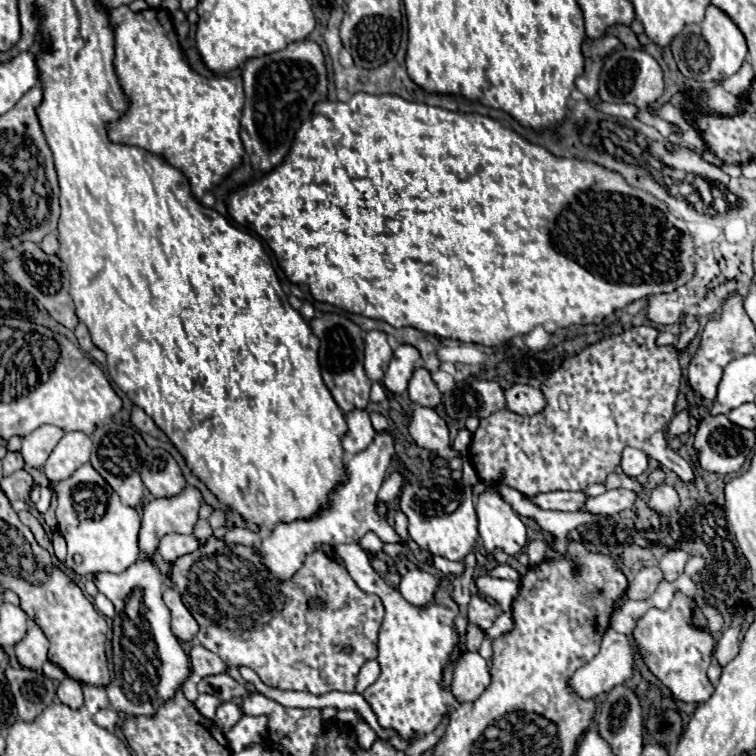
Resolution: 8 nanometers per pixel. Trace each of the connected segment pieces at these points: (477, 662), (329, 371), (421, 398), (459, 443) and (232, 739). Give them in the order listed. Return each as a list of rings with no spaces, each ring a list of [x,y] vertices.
[[[464,651],[454,669],[452,693],[458,701],[474,701],[490,683],[490,669],[480,653]]]
[[[322,313],[310,319],[310,329],[312,333],[320,339],[320,351],[318,351],[318,361],[320,361],[320,371],[326,387],[330,389],[334,401],[338,407],[348,413],[354,409],[366,409],[368,405],[368,395],[370,395],[370,385],[372,381],[368,375],[364,375],[364,339],[362,339],[362,329],[348,317],[340,313]]]
[[[420,367],[414,371],[410,383],[408,383],[408,393],[410,393],[410,401],[422,405],[422,407],[438,407],[440,405],[440,399],[442,399],[442,393],[438,391],[436,383],[432,381],[430,373]]]
[[[464,427],[458,431],[456,439],[454,439],[454,449],[462,455],[462,457],[468,457],[468,445],[470,445],[470,439],[472,439],[472,433]]]
[[[240,707],[240,713],[242,713],[240,721],[226,733],[226,741],[234,753],[242,751],[244,747],[250,747],[250,745],[264,743],[266,735],[268,735],[268,731],[266,731],[268,719],[266,717],[246,715],[242,707]]]

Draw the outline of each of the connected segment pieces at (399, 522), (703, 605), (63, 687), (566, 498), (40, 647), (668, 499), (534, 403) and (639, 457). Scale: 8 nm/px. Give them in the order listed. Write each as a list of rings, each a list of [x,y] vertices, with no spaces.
[[[398,509],[398,513],[396,513],[396,517],[394,517],[394,531],[400,535],[400,543],[402,545],[408,545],[408,519],[406,519],[406,515]]]
[[[696,598],[696,602],[707,620],[710,631],[720,631],[724,623],[721,613],[715,607],[708,605],[704,598]]]
[[[66,677],[58,687],[58,699],[72,709],[79,708],[79,697],[83,697],[80,683]]]
[[[554,491],[554,493],[540,493],[532,499],[534,505],[540,509],[556,509],[556,511],[578,511],[584,507],[584,499],[588,495],[584,491]]]
[[[30,621],[26,637],[16,645],[18,663],[26,669],[40,671],[42,665],[48,661],[46,653],[48,653],[48,639],[42,633],[42,629],[34,621]]]
[[[660,485],[650,493],[648,505],[658,515],[674,515],[680,507],[680,499],[678,499],[678,493],[674,487]]]
[[[514,385],[506,389],[506,401],[506,407],[518,415],[536,415],[546,407],[542,391],[530,385]]]
[[[626,447],[622,453],[622,471],[628,477],[640,477],[648,469],[648,457],[644,451]]]

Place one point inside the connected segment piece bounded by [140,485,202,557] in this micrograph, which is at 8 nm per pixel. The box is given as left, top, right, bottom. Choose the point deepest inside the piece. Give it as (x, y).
(179, 513)

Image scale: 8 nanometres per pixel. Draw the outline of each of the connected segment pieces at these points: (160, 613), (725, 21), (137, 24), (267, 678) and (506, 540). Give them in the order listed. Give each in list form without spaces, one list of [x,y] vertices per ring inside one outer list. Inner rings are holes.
[[[140,557],[122,573],[94,575],[94,583],[116,607],[114,621],[114,681],[106,687],[110,705],[130,717],[152,717],[160,705],[170,701],[190,677],[190,663],[180,641],[170,631],[170,611],[162,601],[165,587],[172,584],[160,573],[156,561]]]
[[[710,5],[706,9],[706,17],[702,23],[684,27],[684,31],[680,31],[680,35],[676,35],[672,41],[672,55],[680,73],[696,83],[708,83],[710,79],[728,79],[742,67],[746,53],[748,47],[742,31],[716,5]]]
[[[124,5],[112,9],[110,19],[116,27],[116,73],[132,103],[122,119],[110,123],[110,141],[138,145],[164,155],[170,165],[186,173],[192,193],[202,199],[202,195],[220,185],[244,157],[238,135],[244,107],[242,77],[206,79],[196,73],[184,57],[170,13],[162,7],[134,13]]]
[[[208,537],[200,545],[200,551],[182,555],[176,563],[172,563],[170,579],[200,625],[200,643],[220,655],[228,667],[246,665],[254,669],[270,687],[310,691],[314,695],[330,691],[352,693],[360,667],[378,655],[376,645],[380,623],[384,619],[384,605],[378,595],[364,593],[348,571],[328,555],[308,555],[300,571],[296,571],[292,579],[280,583],[280,579],[264,567],[262,557],[254,547],[230,545],[218,537]],[[310,599],[318,599],[320,607],[310,607]],[[344,647],[348,647],[350,653],[346,653]]]
[[[486,483],[486,489],[478,495],[478,531],[486,551],[500,547],[508,555],[518,555],[526,545],[526,527],[514,509],[500,497],[500,483]]]

